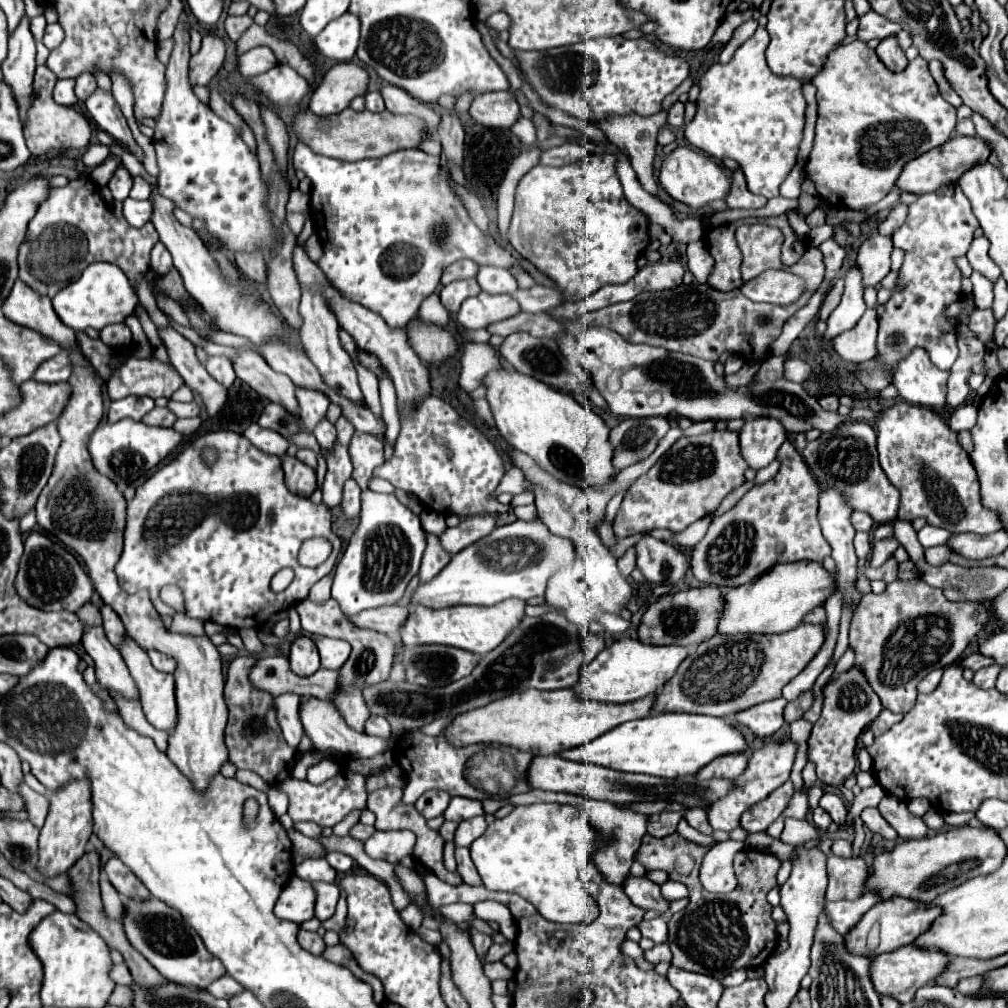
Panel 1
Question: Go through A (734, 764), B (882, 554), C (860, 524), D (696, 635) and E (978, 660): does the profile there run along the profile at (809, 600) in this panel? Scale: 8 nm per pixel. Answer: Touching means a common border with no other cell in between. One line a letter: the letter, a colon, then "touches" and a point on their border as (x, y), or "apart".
A: apart
B: apart
C: apart
D: touches (720, 612)
E: apart

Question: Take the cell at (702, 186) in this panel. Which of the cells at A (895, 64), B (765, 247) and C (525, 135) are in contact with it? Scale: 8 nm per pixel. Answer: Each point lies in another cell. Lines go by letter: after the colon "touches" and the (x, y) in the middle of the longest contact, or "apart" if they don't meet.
A: apart
B: apart
C: apart

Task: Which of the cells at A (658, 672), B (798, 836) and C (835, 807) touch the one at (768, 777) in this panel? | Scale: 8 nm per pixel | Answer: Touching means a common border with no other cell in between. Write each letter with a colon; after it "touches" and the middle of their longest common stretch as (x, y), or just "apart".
A: apart
B: apart
C: apart

